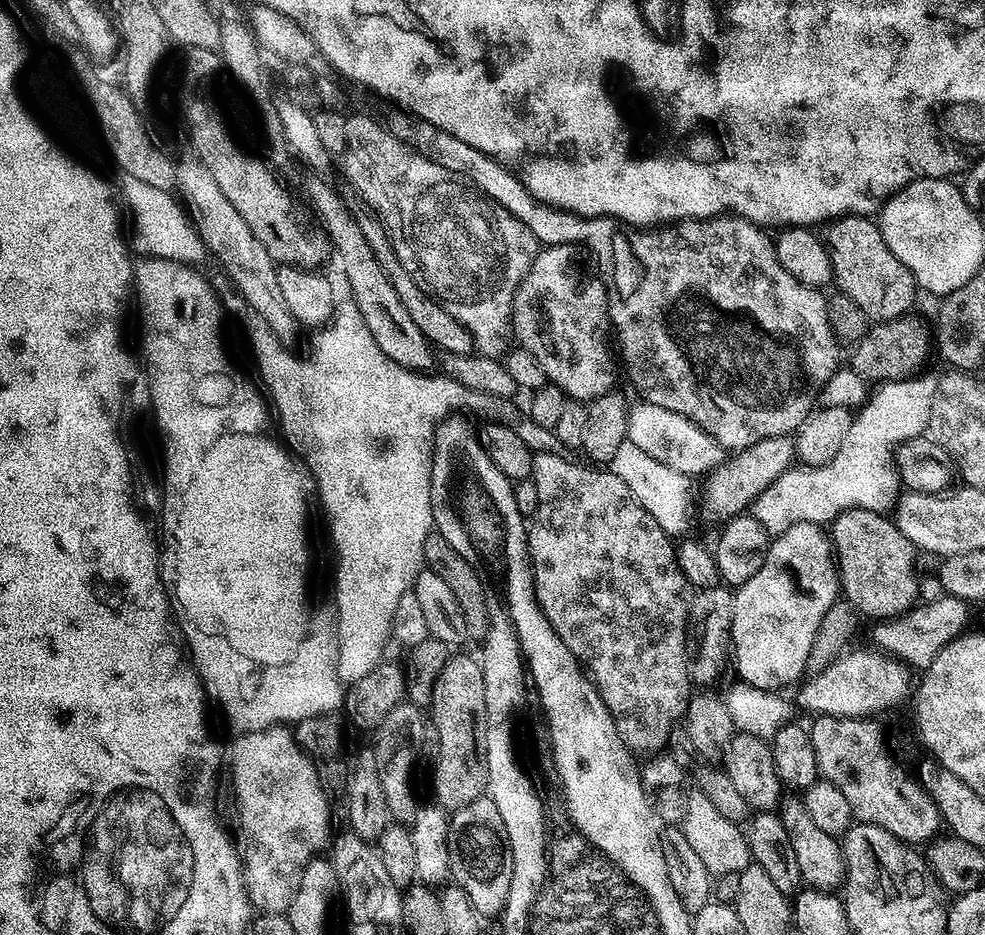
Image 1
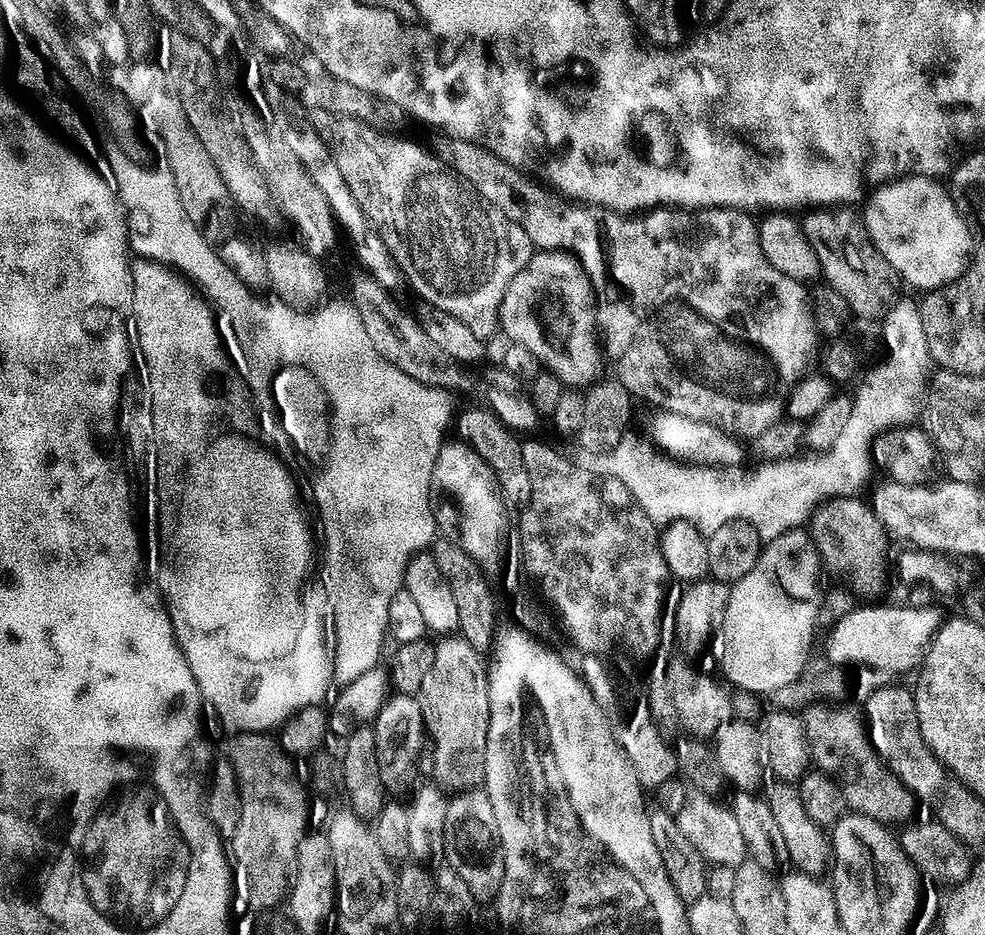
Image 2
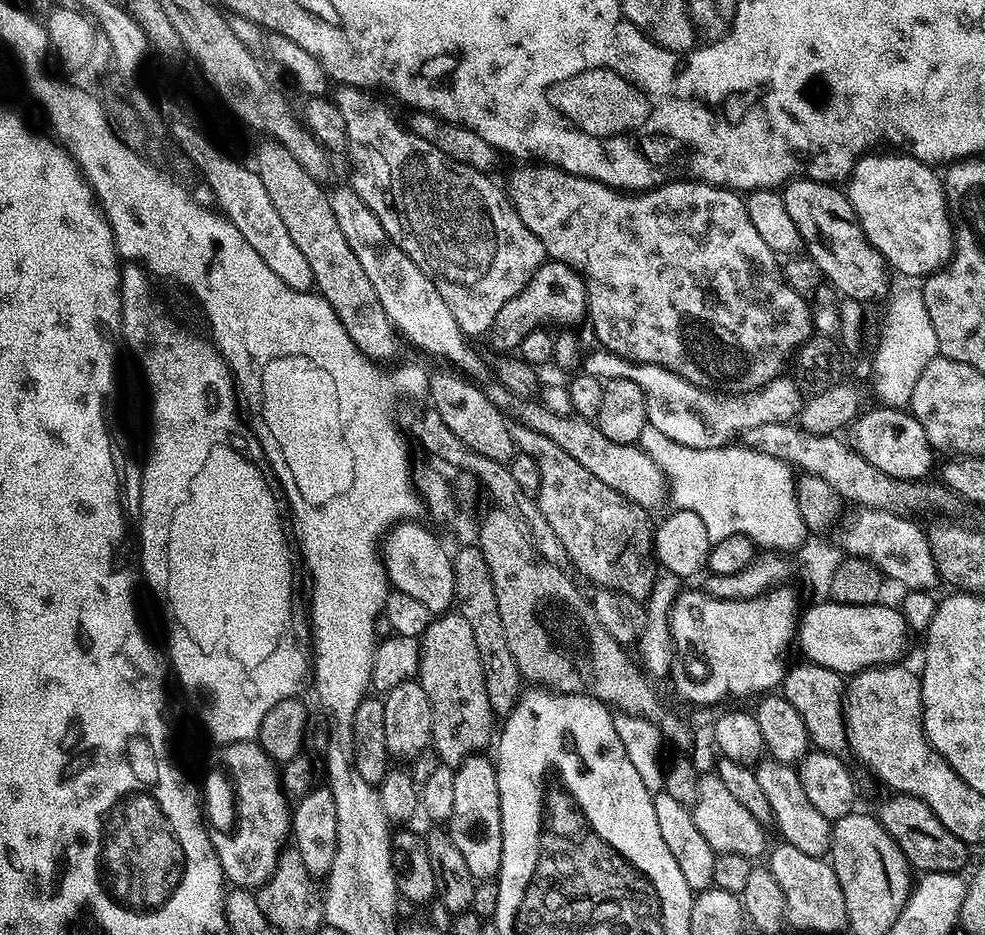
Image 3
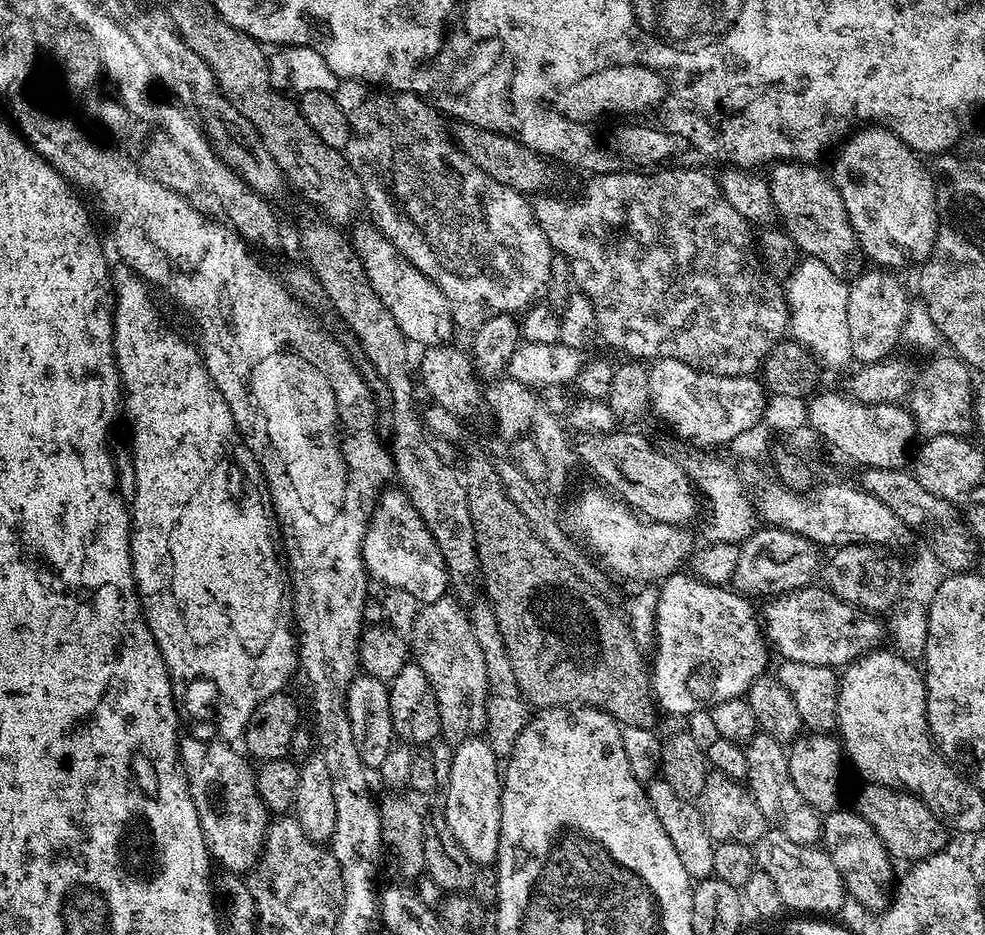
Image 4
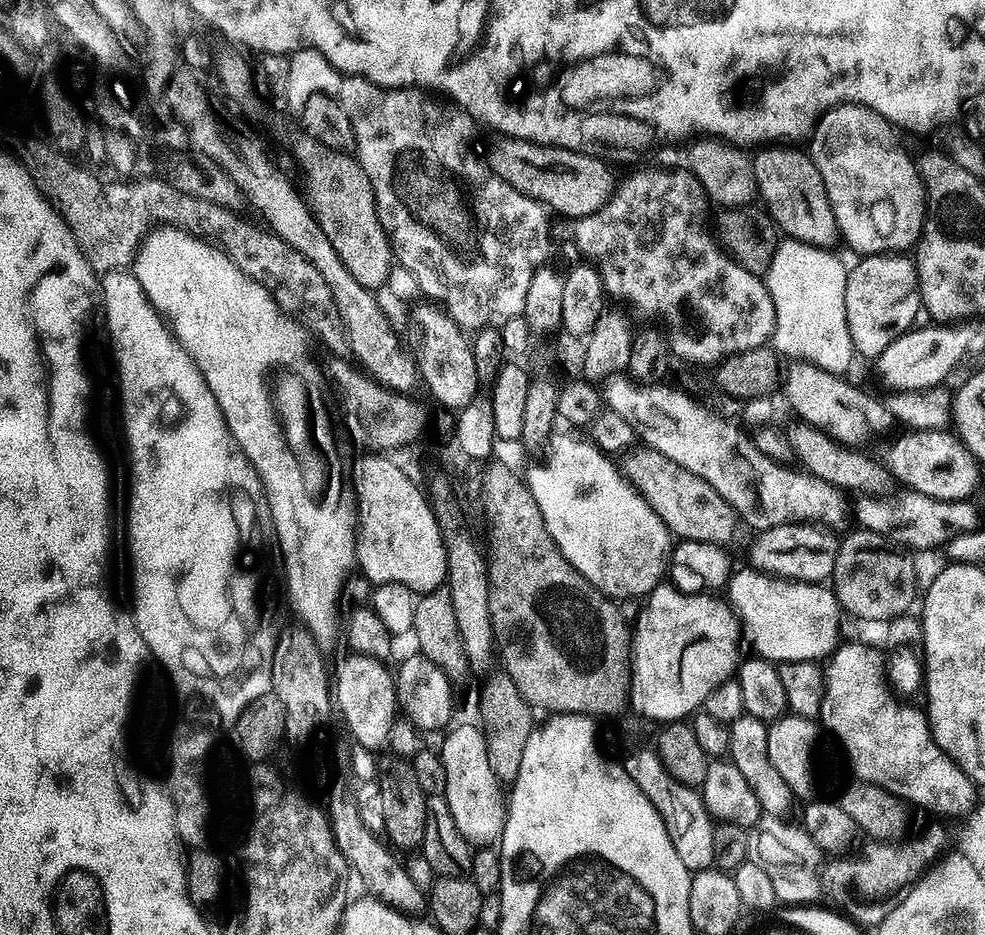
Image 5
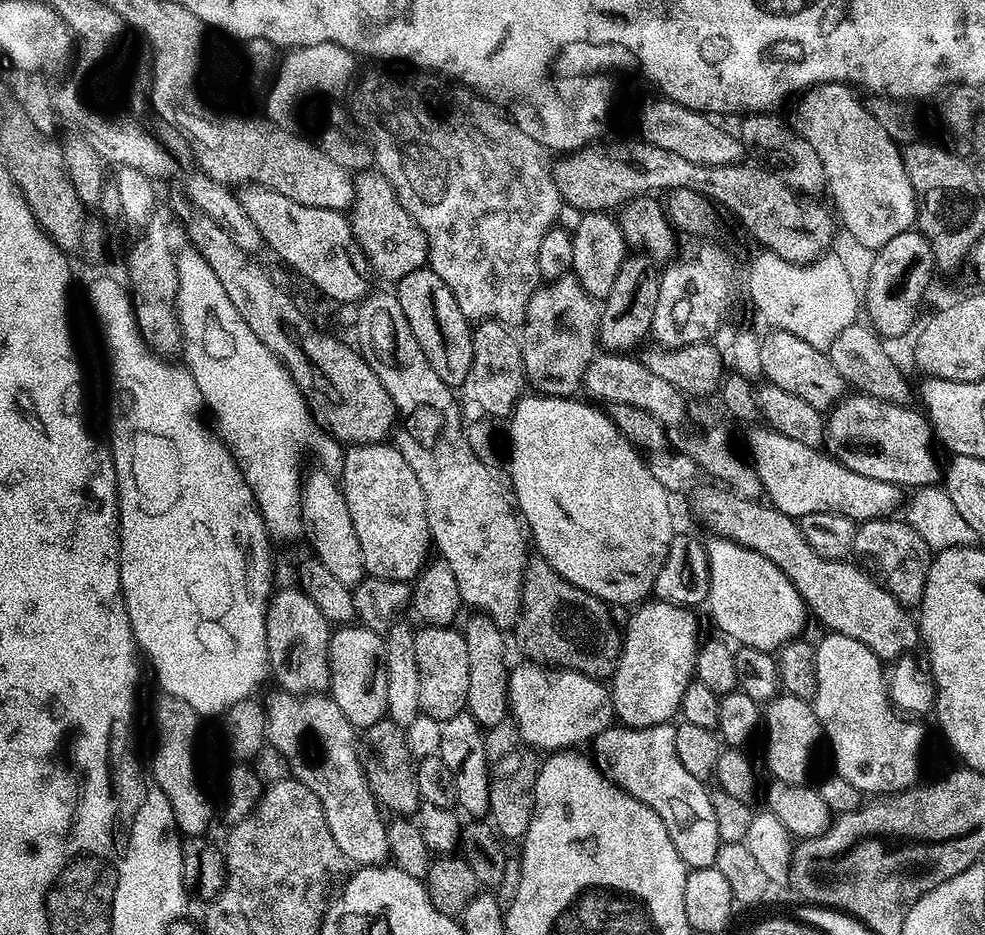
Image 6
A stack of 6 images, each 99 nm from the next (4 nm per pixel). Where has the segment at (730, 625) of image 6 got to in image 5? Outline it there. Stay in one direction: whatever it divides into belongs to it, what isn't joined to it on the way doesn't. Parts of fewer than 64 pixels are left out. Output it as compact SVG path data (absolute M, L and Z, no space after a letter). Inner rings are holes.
M751 566L733 571L726 585L726 603L739 621L742 636L752 643L752 652L764 660L823 661L841 643L840 616L842 609L836 593L823 583L807 584L804 580L786 580L757 572Z

